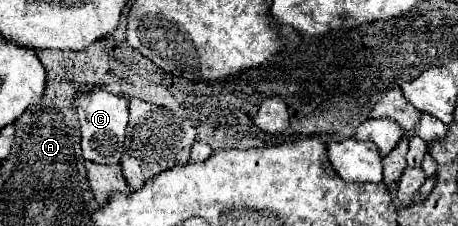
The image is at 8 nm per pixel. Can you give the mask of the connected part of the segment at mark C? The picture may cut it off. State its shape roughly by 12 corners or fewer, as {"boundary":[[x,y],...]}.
{"boundary":[[104,89],[78,99],[82,157],[122,163],[128,99]]}

